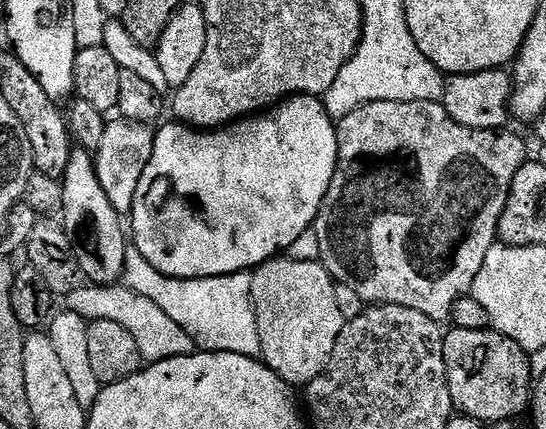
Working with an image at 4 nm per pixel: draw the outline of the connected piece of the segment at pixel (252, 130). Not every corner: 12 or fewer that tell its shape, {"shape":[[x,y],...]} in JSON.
{"shape":[[303,93],[156,131],[130,216],[158,273],[251,272],[313,230],[337,124]]}

